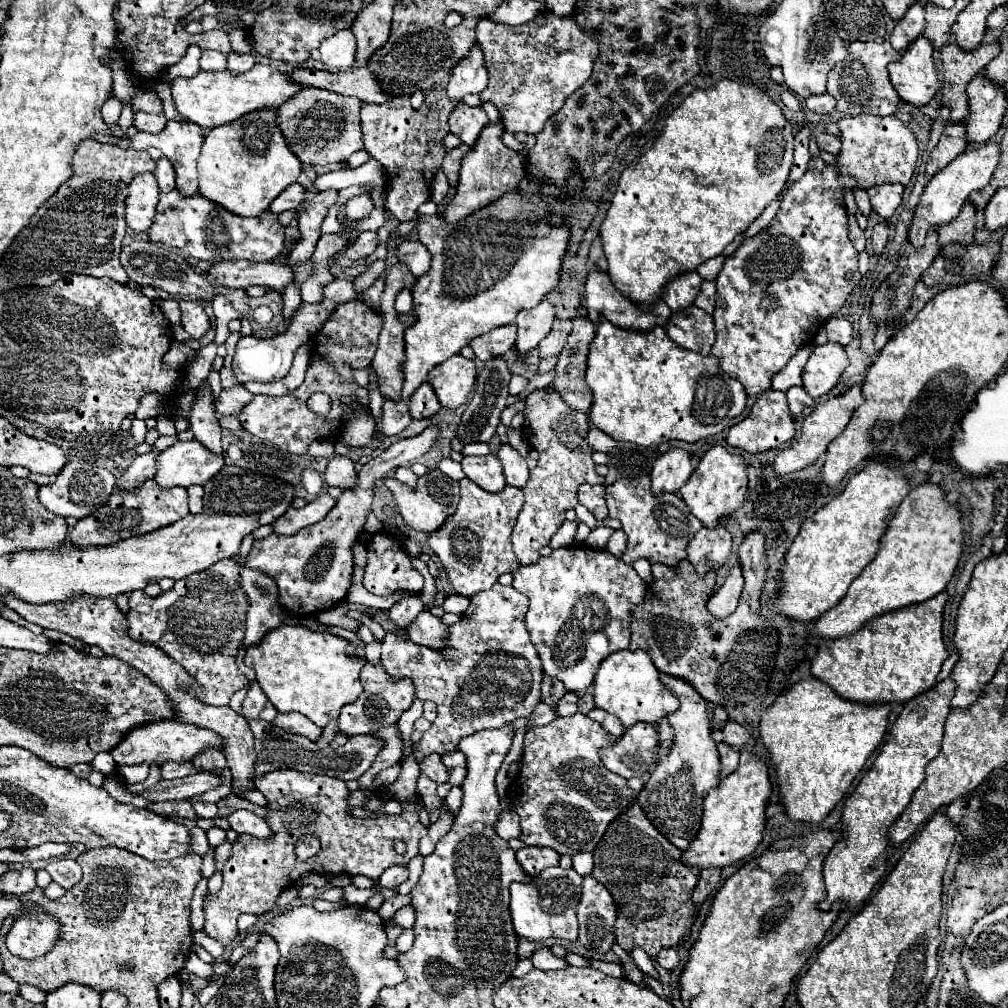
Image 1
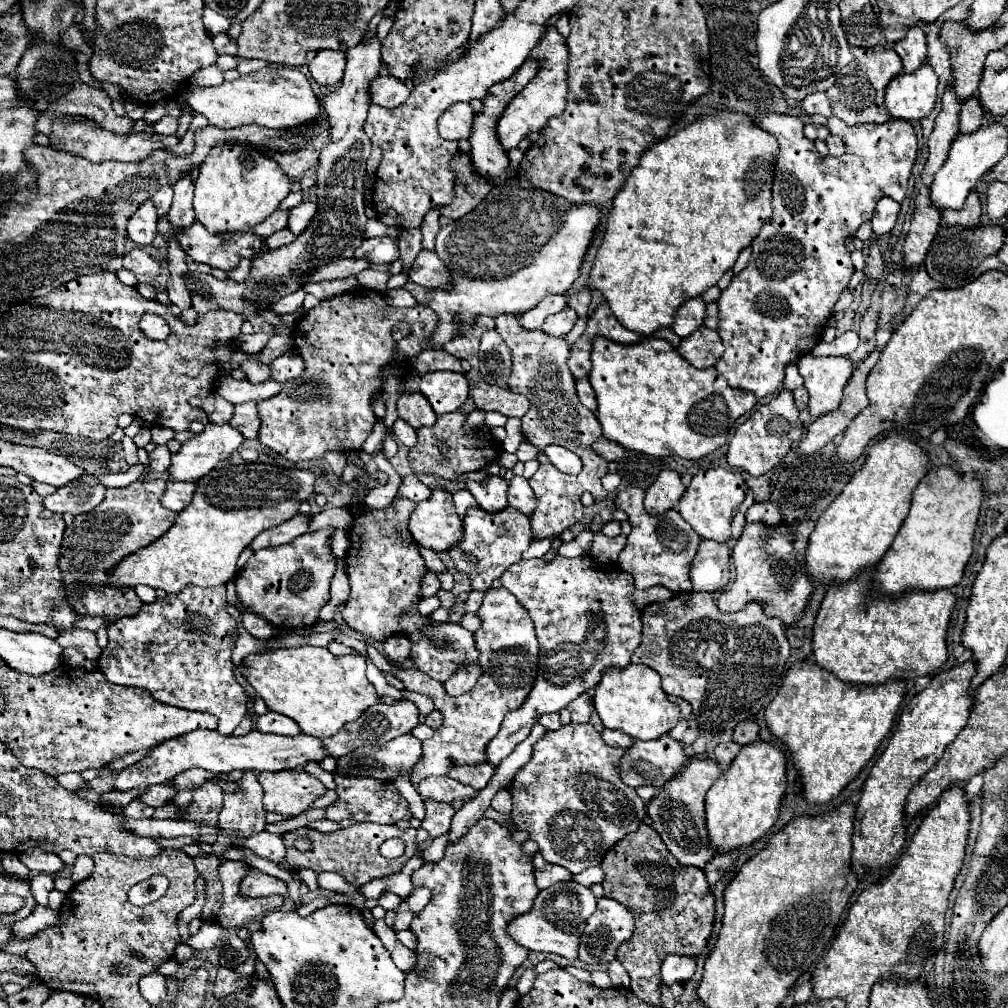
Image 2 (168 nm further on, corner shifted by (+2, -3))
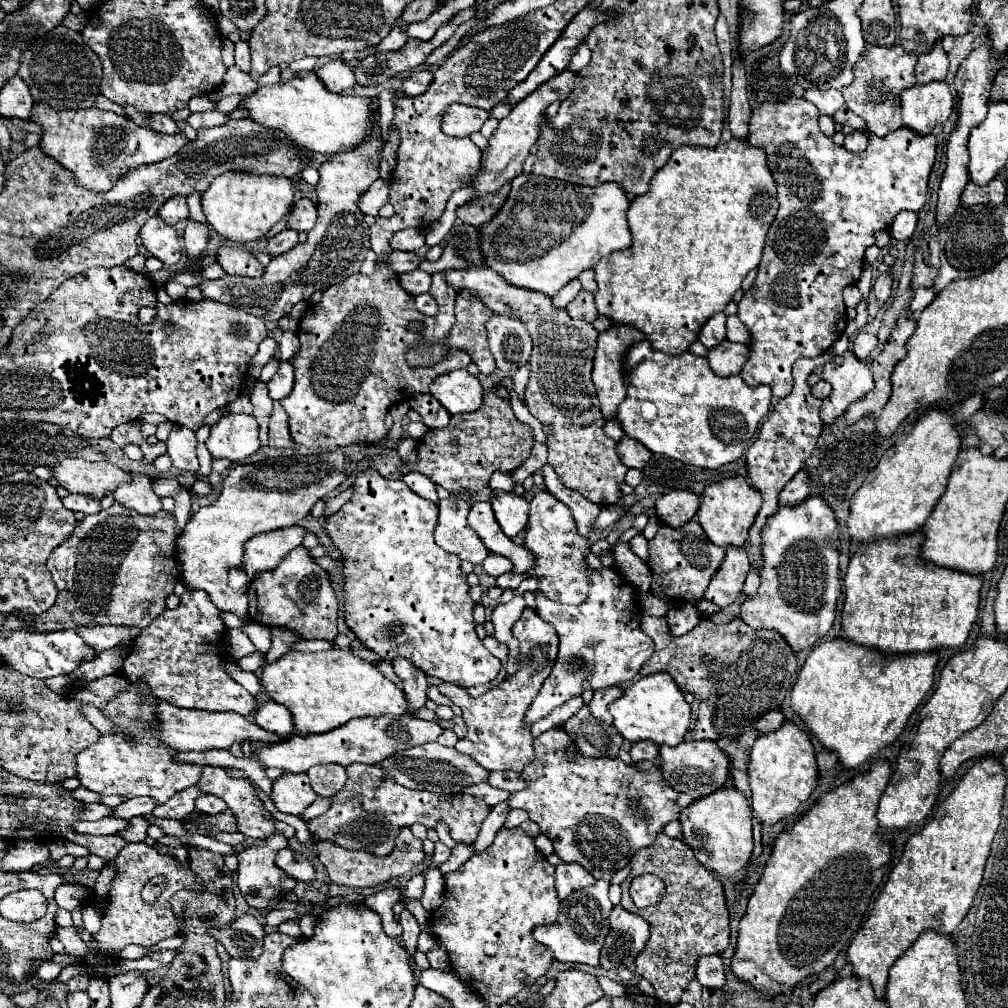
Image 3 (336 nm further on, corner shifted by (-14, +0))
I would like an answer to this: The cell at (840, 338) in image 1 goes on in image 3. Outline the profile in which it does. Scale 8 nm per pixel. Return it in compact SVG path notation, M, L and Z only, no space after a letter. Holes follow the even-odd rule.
M860 332L852 344L852 352L858 360L866 360L870 356L870 352L876 348L876 344L878 344L878 338L874 334Z

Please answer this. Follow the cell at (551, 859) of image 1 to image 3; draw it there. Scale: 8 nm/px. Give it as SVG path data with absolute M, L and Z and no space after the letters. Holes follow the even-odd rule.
M562 862L560 866L556 866L556 890L558 890L560 900L564 900L574 890L592 886L594 882L596 880L590 876L590 872L586 872L578 864L564 864Z

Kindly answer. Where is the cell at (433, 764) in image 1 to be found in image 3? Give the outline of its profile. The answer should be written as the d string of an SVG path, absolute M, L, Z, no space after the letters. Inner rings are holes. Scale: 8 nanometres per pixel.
M482 782L482 784L476 784L476 786L468 786L464 790L464 794L472 794L476 798L482 798L484 802L488 802L490 806L496 806L498 802L504 802L510 798L510 792L504 792L500 788L494 788L490 786L488 782Z

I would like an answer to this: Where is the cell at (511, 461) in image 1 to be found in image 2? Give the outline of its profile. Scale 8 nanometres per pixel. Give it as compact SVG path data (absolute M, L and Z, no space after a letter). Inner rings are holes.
M514 475L510 479L510 485L508 485L508 505L516 507L524 515L530 515L534 511L536 497L534 497L534 491L532 491L532 487L530 487L526 477Z

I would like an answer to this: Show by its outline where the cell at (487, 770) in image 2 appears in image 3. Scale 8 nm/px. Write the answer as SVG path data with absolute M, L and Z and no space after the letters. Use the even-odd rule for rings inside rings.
M506 770L506 772L490 772L488 784L500 788L500 790L508 790L508 792L518 792L518 790L524 790L526 788L526 782L522 778L522 774L518 772L512 772L512 770Z

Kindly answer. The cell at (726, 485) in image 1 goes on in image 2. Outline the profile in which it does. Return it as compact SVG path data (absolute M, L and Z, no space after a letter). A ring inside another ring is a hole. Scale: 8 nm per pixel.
M712 467L706 471L700 471L692 477L690 487L682 495L680 503L676 509L680 515L692 525L692 529L702 537L702 539L714 539L718 543L730 539L730 529L732 529L732 517L738 511L738 505L744 501L744 479L736 471L728 471L724 467Z

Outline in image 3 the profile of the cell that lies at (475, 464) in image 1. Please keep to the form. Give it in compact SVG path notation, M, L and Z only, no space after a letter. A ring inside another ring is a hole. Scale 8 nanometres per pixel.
M494 492L492 510L508 538L518 536L528 524L528 500L514 492Z

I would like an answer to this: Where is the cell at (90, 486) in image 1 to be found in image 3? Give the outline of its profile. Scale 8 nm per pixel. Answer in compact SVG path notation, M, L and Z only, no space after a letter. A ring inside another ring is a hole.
M70 494L64 500L64 506L72 512L84 512L84 514L98 514L100 512L100 502L92 500L90 496L78 496L78 494Z

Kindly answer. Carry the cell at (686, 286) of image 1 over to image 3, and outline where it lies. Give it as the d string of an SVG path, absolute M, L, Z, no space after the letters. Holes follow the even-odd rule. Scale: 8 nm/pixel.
M720 312L720 314L714 314L704 326L702 326L702 332L700 332L700 342L710 350L714 348L716 344L724 342L726 338L726 316Z

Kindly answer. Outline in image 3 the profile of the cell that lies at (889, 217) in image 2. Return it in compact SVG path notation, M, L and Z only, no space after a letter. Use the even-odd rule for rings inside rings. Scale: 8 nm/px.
M908 210L900 212L894 218L894 224L890 228L890 236L896 240L910 240L914 230L916 230L916 220L918 220L916 212L908 212Z

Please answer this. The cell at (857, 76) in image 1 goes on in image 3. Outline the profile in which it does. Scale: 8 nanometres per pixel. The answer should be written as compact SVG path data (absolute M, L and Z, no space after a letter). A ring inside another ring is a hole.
M866 46L862 52L860 62L854 64L854 80L850 86L842 90L846 106L866 120L868 130L876 136L886 136L902 126L900 120L900 92L916 84L914 68L918 56L896 52L896 48L882 48L882 46Z

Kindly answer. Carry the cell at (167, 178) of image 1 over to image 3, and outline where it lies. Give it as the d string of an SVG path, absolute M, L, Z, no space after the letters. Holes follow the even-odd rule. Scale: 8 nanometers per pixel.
M172 196L172 198L166 200L164 206L158 210L158 216L160 216L166 224L170 224L170 226L174 226L174 224L180 222L180 220L186 220L186 218L188 218L186 198L184 198L184 196Z

